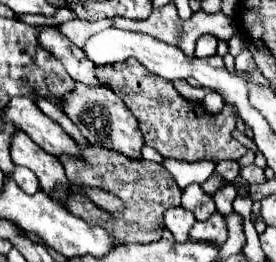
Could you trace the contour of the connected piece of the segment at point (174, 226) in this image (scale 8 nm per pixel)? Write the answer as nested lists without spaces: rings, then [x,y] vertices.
[[[181,206],[169,208],[165,212],[165,228],[173,234],[175,242],[185,242],[189,238],[189,230],[193,224],[195,224],[195,216]]]

